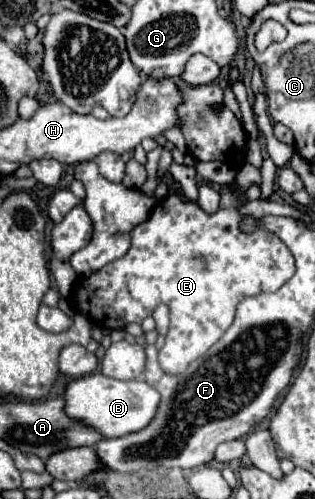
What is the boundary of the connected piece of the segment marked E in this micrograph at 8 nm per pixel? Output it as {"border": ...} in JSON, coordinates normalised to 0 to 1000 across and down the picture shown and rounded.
{"border":[[[524,347],[511,367],[537,375],[537,391],[486,415],[473,443],[454,443],[435,451],[435,459],[422,459],[410,507],[371,523],[352,523],[283,555],[251,555],[232,587],[232,615],[276,631],[289,647],[359,663],[390,659],[403,647],[448,647],[486,627],[498,611],[530,611],[543,623],[543,651],[524,671],[505,727],[530,747],[575,747],[606,723],[683,691],[714,659],[727,659],[740,647],[746,615],[765,599],[841,583],[879,583],[905,563],[917,563],[917,555],[930,555],[937,531],[930,507],[917,507],[911,491],[873,467],[854,467],[829,451],[790,467],[765,459],[778,435],[759,423],[765,399],[740,375],[695,379],[695,423],[663,431],[625,411],[625,403],[587,403],[575,395],[575,371],[543,355],[543,347]]]}

